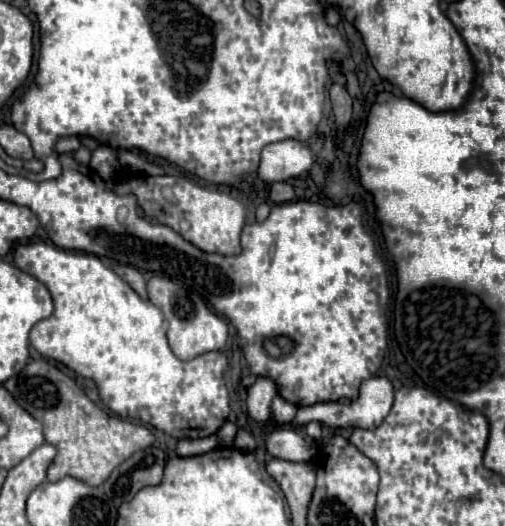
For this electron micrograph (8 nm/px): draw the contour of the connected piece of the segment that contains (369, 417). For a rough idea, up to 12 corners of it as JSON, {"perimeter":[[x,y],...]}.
{"perimeter":[[386,376],[362,382],[356,402],[298,408],[290,422],[330,428],[376,428],[390,412]]}

